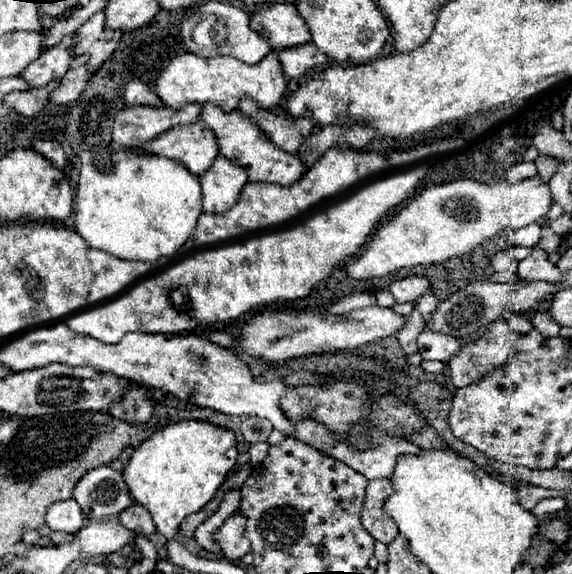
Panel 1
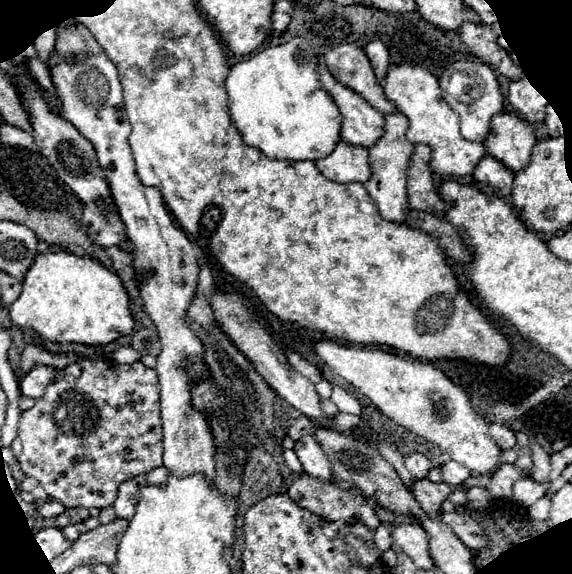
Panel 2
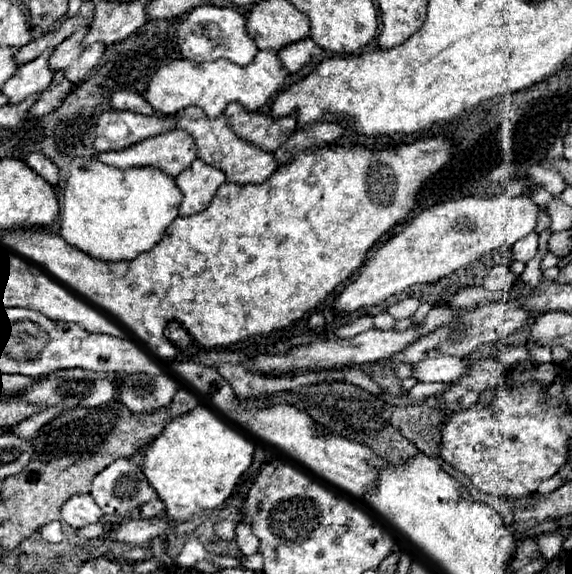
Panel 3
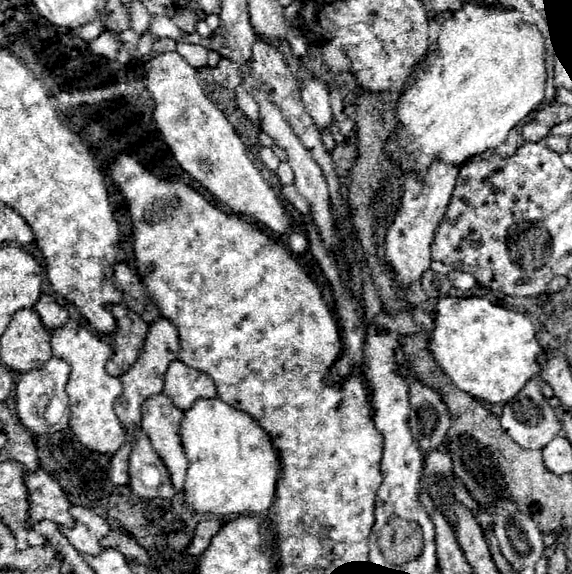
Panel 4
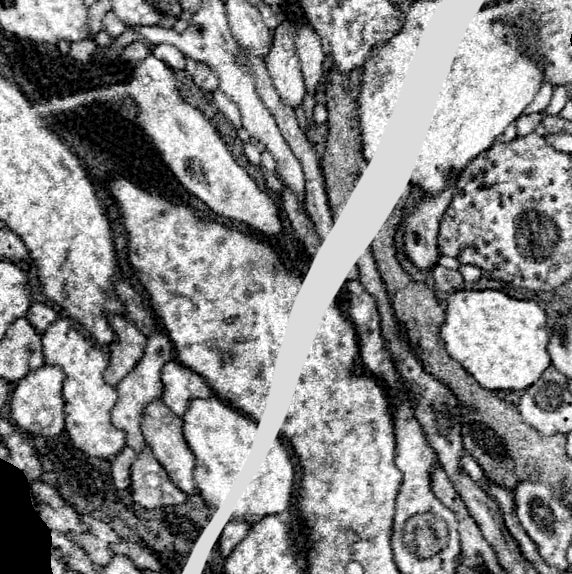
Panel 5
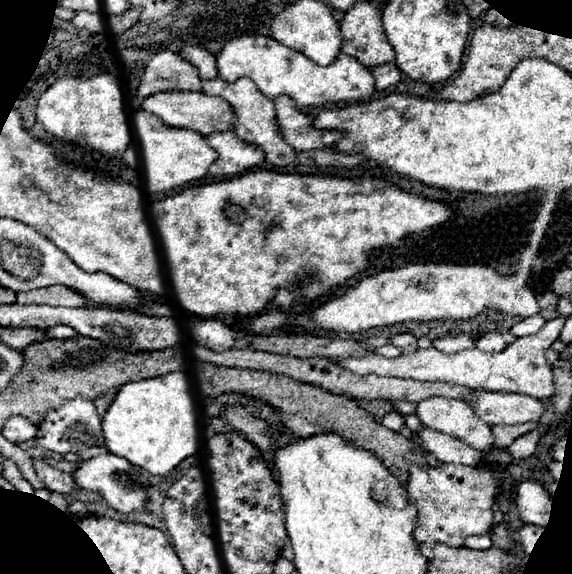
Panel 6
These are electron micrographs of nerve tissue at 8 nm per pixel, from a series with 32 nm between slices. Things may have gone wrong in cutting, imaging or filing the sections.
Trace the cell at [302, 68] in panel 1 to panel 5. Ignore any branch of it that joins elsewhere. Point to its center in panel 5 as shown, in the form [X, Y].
[40, 314]

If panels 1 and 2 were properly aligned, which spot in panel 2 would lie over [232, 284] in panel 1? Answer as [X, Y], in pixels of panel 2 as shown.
[252, 253]

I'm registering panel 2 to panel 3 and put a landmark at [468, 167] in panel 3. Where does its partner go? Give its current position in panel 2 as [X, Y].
[491, 381]

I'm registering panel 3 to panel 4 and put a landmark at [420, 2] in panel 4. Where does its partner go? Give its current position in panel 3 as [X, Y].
[525, 492]

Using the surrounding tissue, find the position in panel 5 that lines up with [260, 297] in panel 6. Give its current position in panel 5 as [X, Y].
[285, 285]

